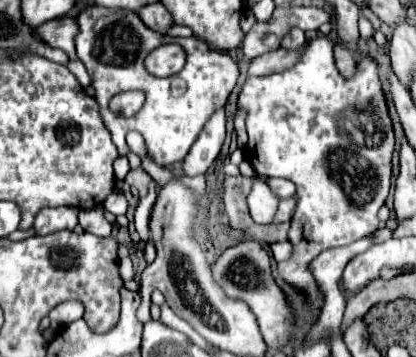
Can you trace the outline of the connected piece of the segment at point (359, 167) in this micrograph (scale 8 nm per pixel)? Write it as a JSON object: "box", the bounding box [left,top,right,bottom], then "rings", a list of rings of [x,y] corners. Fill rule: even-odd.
{"box":[237,37,395,325],"rings":[[[315,37],[303,59],[289,71],[269,77],[247,77],[237,109],[247,111],[253,169],[259,175],[285,177],[297,185],[299,203],[289,229],[289,241],[295,251],[291,259],[279,263],[279,273],[287,283],[309,295],[313,303],[311,325],[315,325],[323,307],[323,293],[313,275],[309,275],[309,261],[323,249],[349,245],[373,233],[379,227],[377,211],[391,189],[395,133],[377,63],[373,57],[361,55],[357,73],[347,79],[335,67],[333,41],[329,37]],[[347,109],[361,111],[361,117],[369,121],[369,125],[361,125],[361,147],[345,137],[339,125],[339,117]]]}

